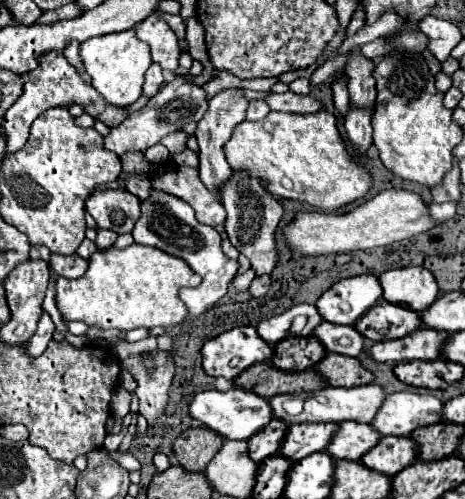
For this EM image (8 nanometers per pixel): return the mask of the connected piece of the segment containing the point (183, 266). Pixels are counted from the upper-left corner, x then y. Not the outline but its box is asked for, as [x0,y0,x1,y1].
[56,244,200,332]

